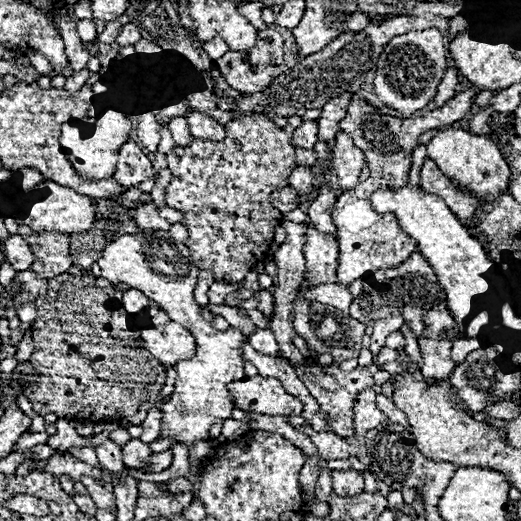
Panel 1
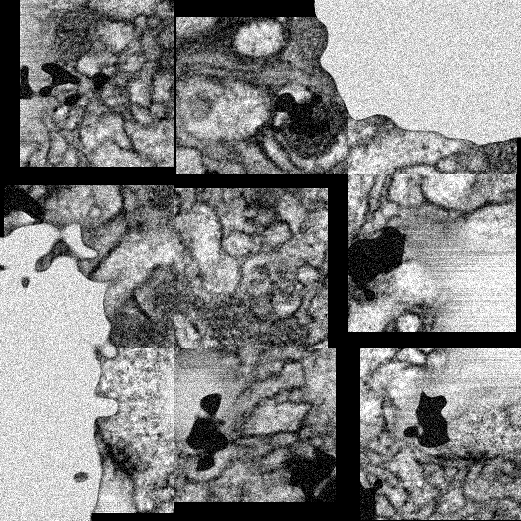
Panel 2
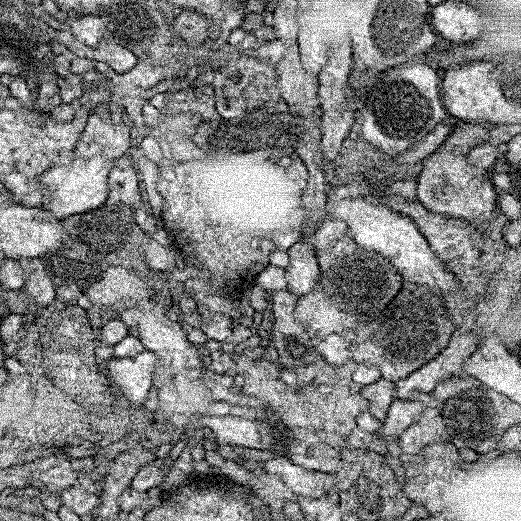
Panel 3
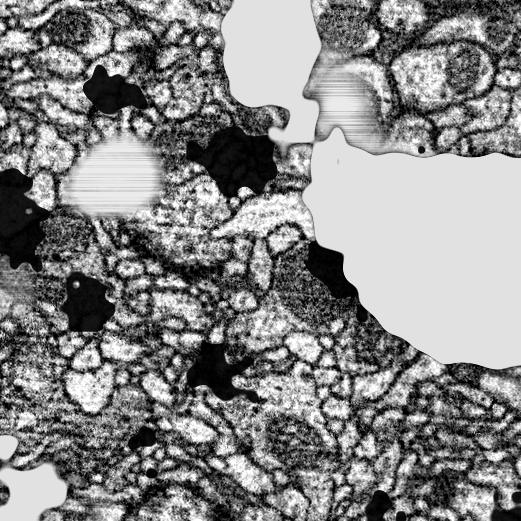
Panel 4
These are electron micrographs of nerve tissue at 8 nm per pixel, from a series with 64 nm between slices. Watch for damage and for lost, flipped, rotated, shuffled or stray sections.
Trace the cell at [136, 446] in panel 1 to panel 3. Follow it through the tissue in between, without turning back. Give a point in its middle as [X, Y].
[131, 499]

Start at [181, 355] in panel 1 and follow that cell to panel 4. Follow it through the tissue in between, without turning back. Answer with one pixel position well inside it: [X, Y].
[91, 390]

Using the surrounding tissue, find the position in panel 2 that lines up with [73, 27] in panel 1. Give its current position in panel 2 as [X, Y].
[143, 59]

